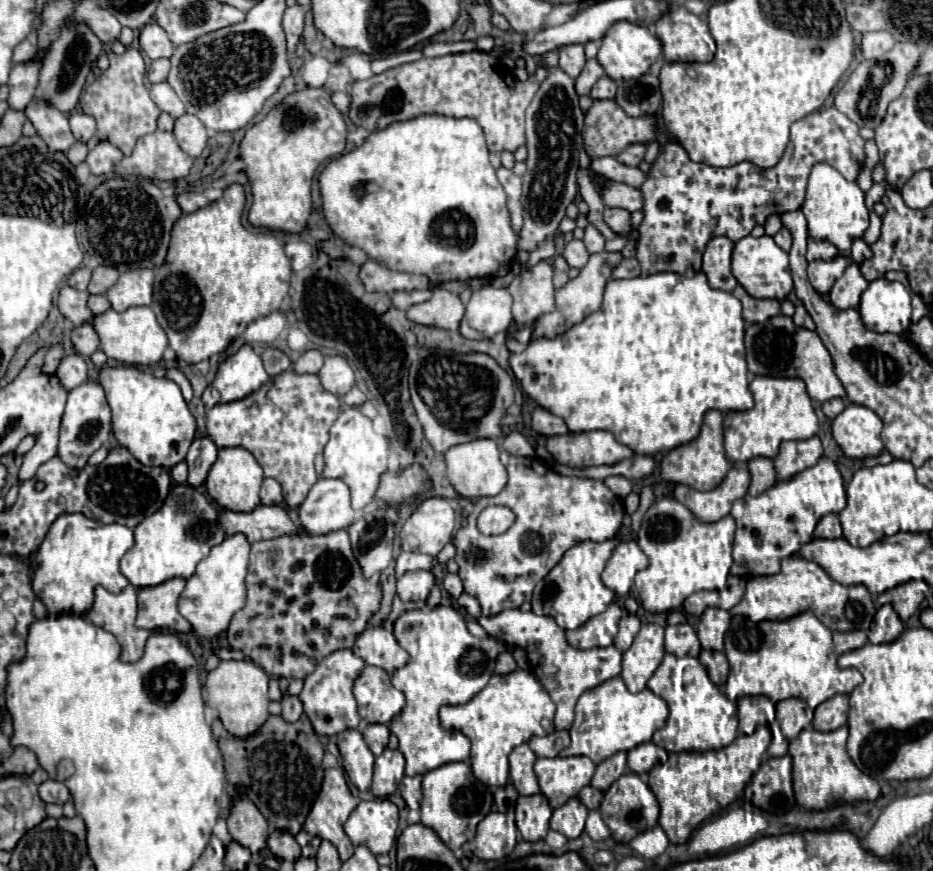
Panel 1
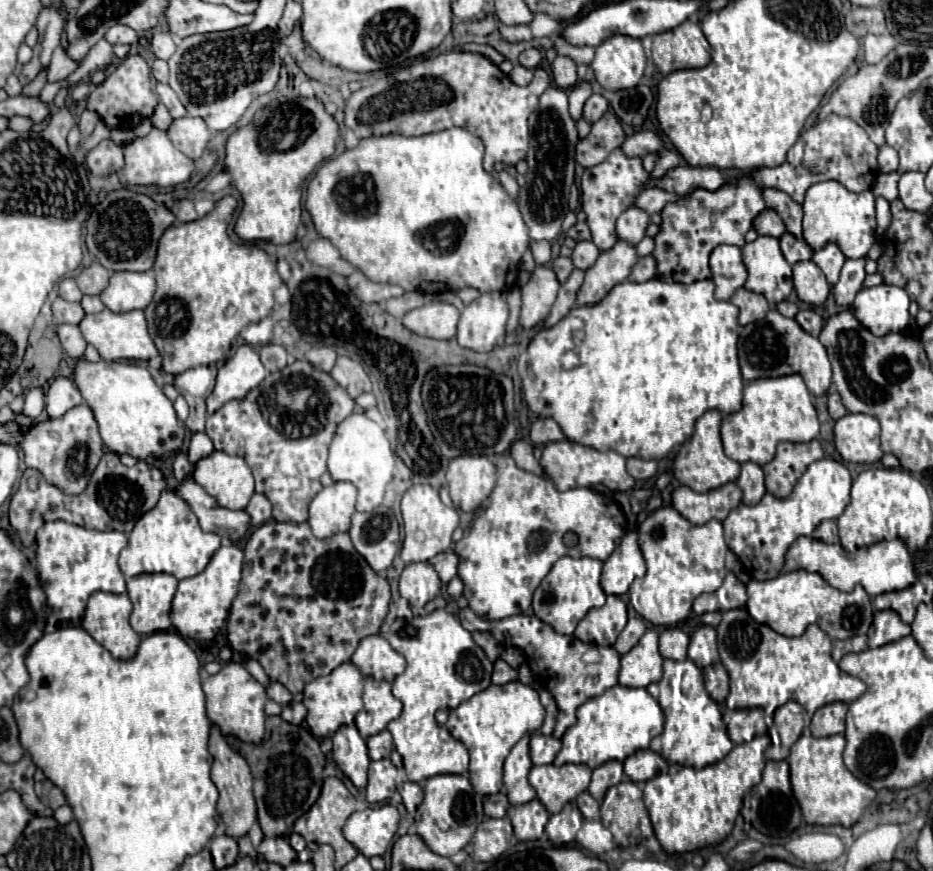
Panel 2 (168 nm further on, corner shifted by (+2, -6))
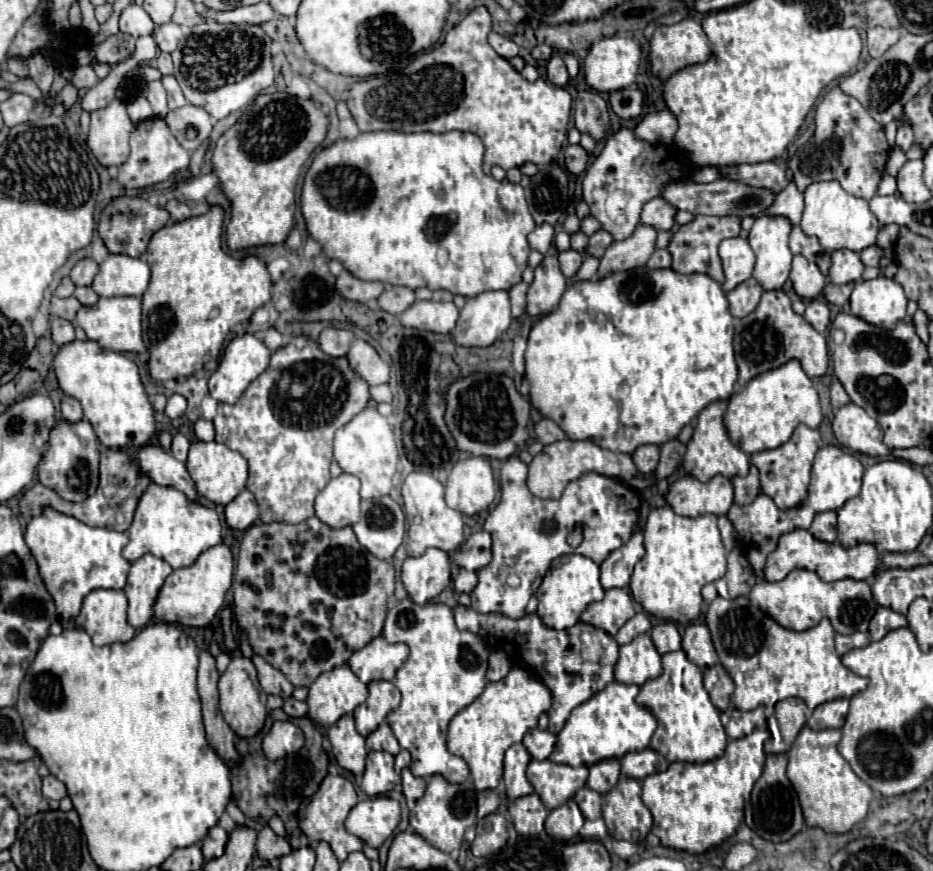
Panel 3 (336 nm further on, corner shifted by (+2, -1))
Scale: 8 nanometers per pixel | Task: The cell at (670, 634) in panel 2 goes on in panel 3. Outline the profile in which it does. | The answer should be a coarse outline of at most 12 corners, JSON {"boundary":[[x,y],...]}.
{"boundary":[[660,623],[650,631],[660,655],[682,649],[674,623]]}

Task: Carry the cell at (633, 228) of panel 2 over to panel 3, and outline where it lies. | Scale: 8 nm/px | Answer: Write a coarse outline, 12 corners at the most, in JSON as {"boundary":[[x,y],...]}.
{"boundary":[[656,197],[644,205],[640,223],[654,229],[674,225],[674,207]]}

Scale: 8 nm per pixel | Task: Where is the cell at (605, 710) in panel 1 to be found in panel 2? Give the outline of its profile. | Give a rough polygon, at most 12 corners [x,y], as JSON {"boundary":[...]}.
{"boundary":[[616,684],[578,708],[554,764],[594,770],[648,748],[664,714]]}

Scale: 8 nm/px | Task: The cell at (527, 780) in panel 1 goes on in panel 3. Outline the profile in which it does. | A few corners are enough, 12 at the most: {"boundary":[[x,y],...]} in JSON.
{"boundary":[[522,743],[504,757],[504,783],[510,801],[530,795],[526,779],[530,753]]}

